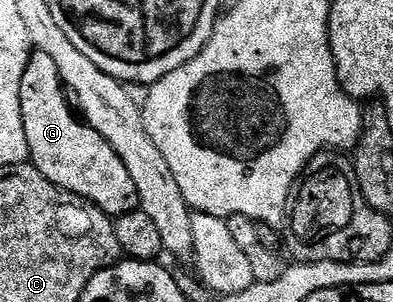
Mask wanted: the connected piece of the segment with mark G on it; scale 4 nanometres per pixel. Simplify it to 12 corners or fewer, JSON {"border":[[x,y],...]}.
{"border":[[34,49],[20,83],[30,161],[110,218],[138,208],[120,155]]}

